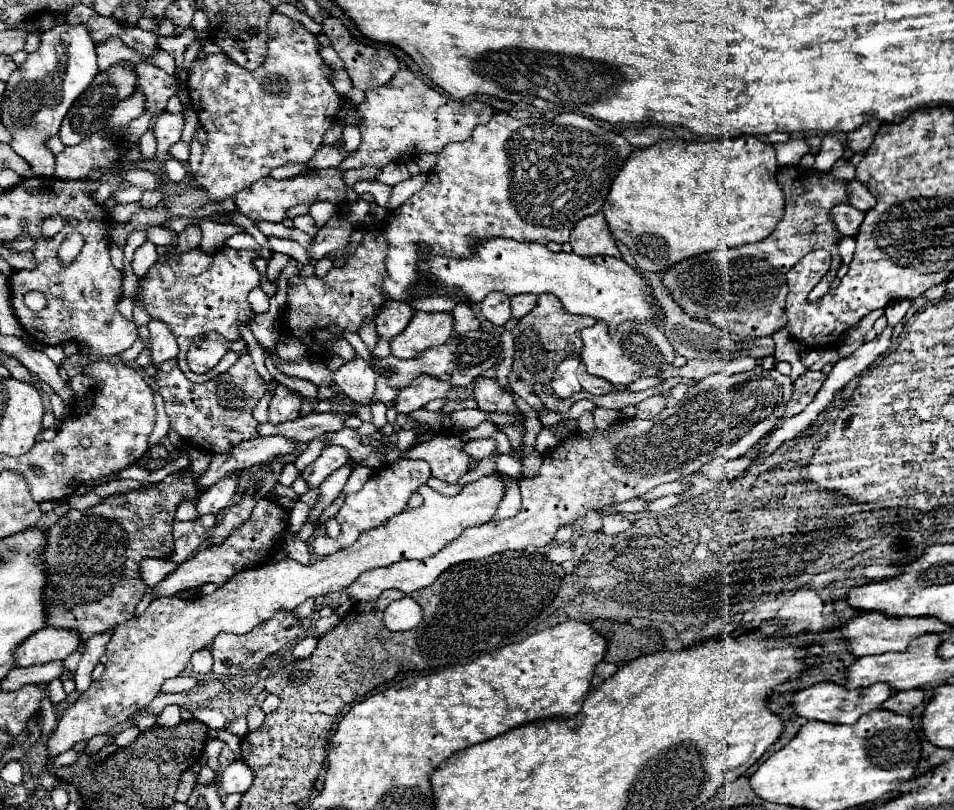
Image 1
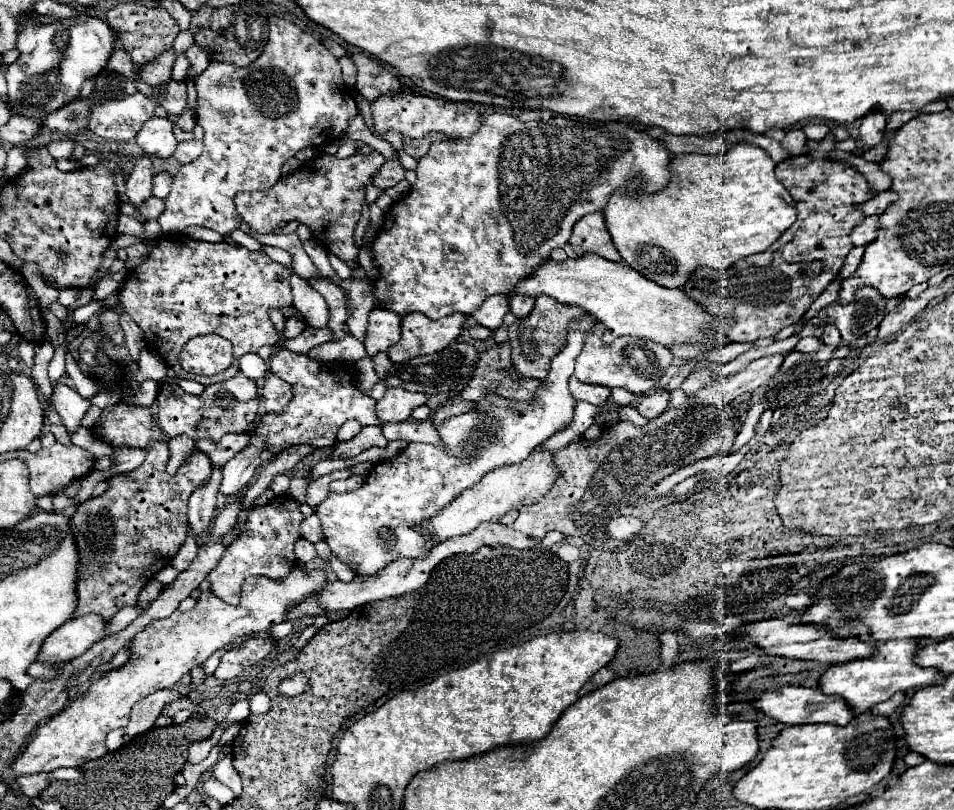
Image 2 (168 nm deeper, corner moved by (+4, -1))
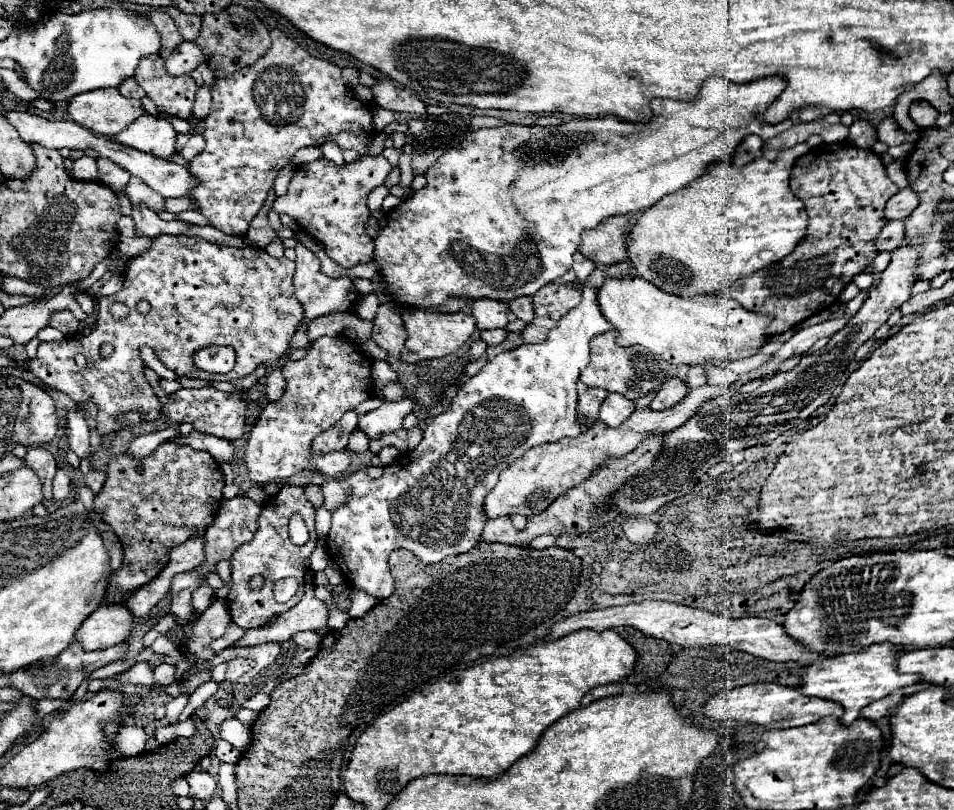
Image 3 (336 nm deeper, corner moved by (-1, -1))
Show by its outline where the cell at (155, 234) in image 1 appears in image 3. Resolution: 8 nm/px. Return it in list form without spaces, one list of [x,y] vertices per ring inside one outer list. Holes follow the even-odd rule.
[[[122,216],[118,220],[118,232],[122,236],[136,236],[136,228],[134,228],[134,220],[130,216]]]

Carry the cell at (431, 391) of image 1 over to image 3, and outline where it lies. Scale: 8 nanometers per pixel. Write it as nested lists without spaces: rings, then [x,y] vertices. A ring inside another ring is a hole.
[[[408,396],[396,402],[384,400],[380,408],[360,416],[358,428],[364,430],[368,438],[378,438],[380,434],[388,434],[402,428],[402,422],[408,414],[412,414],[412,408],[414,408],[414,400]]]

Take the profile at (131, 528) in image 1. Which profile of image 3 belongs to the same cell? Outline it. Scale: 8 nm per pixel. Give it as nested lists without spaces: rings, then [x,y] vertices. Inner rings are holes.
[[[170,440],[160,444],[140,464],[142,472],[136,472],[138,462],[134,458],[126,454],[114,456],[108,464],[106,482],[94,498],[94,510],[118,536],[124,550],[122,568],[114,570],[106,582],[106,606],[124,604],[126,596],[154,580],[170,562],[172,548],[192,534],[204,532],[222,502],[224,476],[208,452]]]

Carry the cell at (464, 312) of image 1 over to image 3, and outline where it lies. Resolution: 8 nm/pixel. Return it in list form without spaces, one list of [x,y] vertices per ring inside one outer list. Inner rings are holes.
[[[480,330],[480,332],[478,332],[478,338],[484,340],[488,346],[494,346],[494,344],[504,342],[506,330]]]

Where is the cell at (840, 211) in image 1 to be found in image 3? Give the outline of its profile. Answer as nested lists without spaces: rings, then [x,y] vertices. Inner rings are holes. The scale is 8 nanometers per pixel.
[[[888,220],[882,228],[882,232],[878,234],[878,240],[874,240],[874,244],[878,244],[878,250],[892,252],[894,248],[902,246],[902,240],[904,240],[904,222]]]

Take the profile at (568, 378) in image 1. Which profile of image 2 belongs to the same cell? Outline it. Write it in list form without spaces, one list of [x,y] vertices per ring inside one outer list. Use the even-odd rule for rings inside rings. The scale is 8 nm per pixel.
[[[589,312],[569,322],[567,344],[551,358],[551,370],[529,404],[487,392],[477,400],[475,410],[439,424],[441,446],[411,442],[393,460],[375,464],[361,488],[341,494],[329,492],[315,512],[333,554],[359,576],[373,576],[397,558],[425,558],[435,544],[423,538],[415,526],[437,516],[457,494],[477,484],[487,472],[523,462],[535,446],[571,424],[577,402],[567,382],[573,374],[575,356],[579,356],[585,344],[585,334],[593,332],[595,324],[597,320]],[[383,528],[393,532],[393,542],[379,538],[379,530]]]

